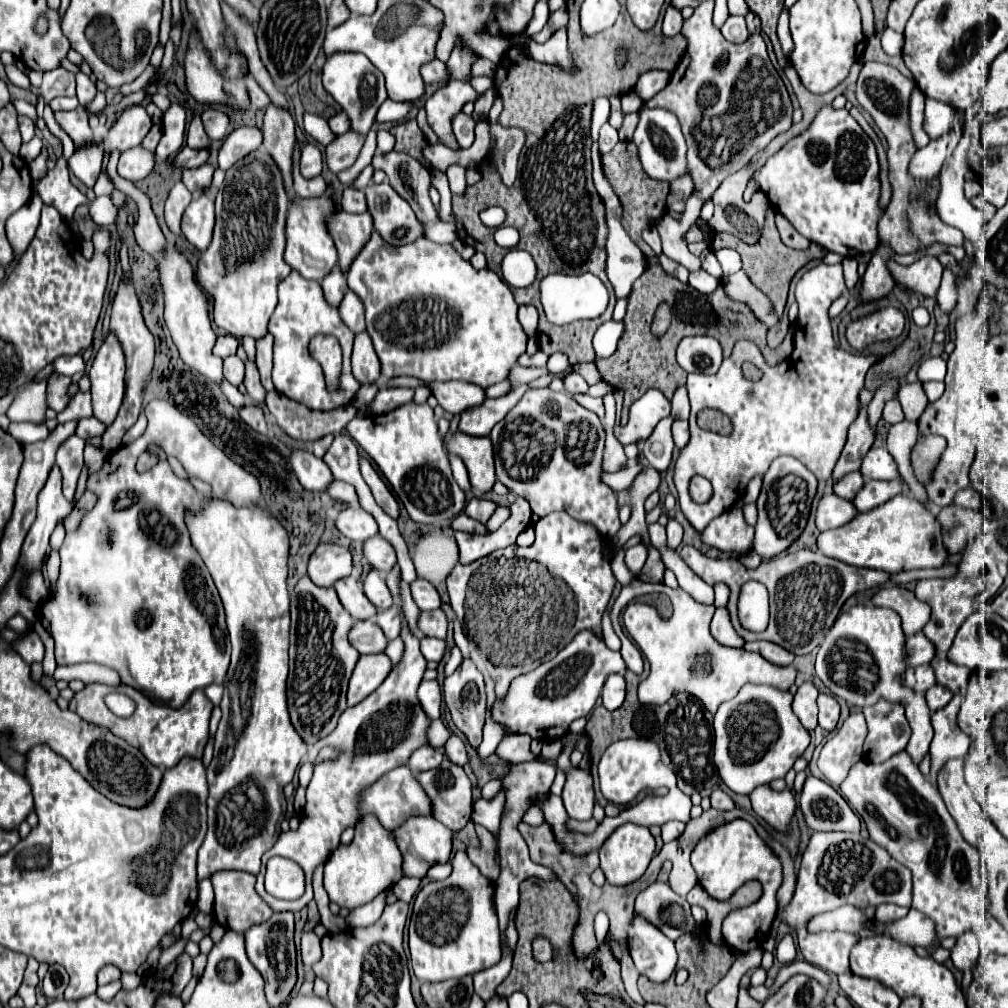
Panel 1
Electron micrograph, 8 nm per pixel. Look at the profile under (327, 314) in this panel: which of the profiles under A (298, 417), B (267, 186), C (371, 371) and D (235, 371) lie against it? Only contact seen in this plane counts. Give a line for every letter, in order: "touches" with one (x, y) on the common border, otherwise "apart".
A: touches (307, 406)
B: touches (277, 300)
C: touches (351, 362)
D: apart

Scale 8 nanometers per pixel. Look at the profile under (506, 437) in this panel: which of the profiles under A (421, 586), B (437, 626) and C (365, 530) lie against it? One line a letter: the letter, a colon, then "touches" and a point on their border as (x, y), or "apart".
A: apart
B: apart
C: apart

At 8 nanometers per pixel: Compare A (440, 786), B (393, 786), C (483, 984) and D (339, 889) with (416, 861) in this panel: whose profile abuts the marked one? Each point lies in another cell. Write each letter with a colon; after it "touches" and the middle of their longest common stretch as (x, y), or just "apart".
A: touches (443, 824)
B: touches (410, 817)
C: apart
D: touches (400, 852)

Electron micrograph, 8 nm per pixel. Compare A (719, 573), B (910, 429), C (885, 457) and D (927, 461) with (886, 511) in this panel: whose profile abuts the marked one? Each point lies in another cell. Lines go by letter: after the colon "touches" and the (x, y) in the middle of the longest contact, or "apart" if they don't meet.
A: touches (851, 564)
B: touches (917, 498)
C: apart
D: apart

